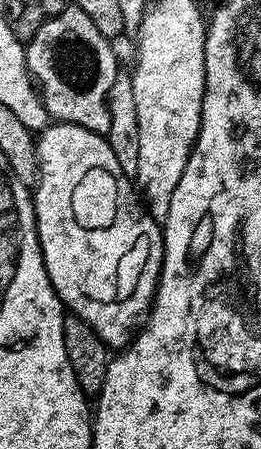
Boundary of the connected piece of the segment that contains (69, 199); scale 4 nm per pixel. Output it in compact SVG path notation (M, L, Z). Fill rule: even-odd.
M52 123L39 134L36 142L36 157L40 160L40 176L37 177L34 186L36 230L40 240L40 254L44 260L46 275L50 279L54 291L60 296L65 310L86 319L86 323L90 323L90 327L94 327L94 331L104 340L109 350L119 351L132 340L134 334L141 328L142 322L147 318L152 308L152 300L156 298L156 284L160 281L160 272L164 262L164 230L161 222L155 221L152 214L148 212L133 178L124 174L114 151L110 151L110 143L105 134L95 133L81 125Z

